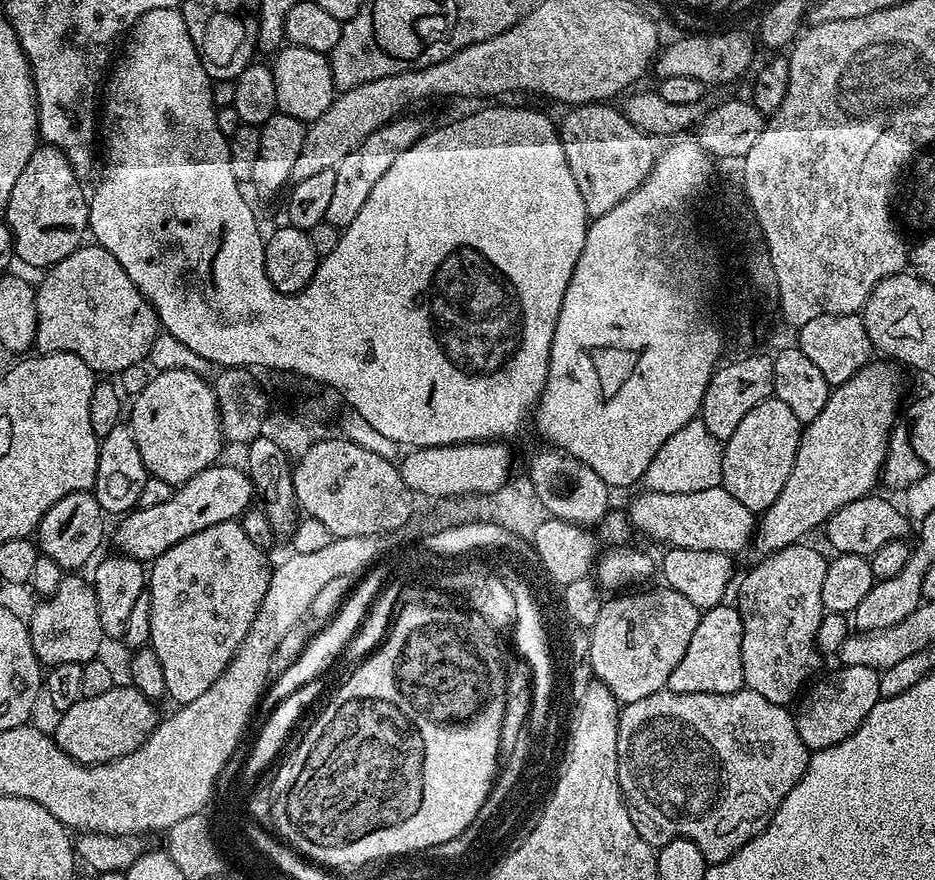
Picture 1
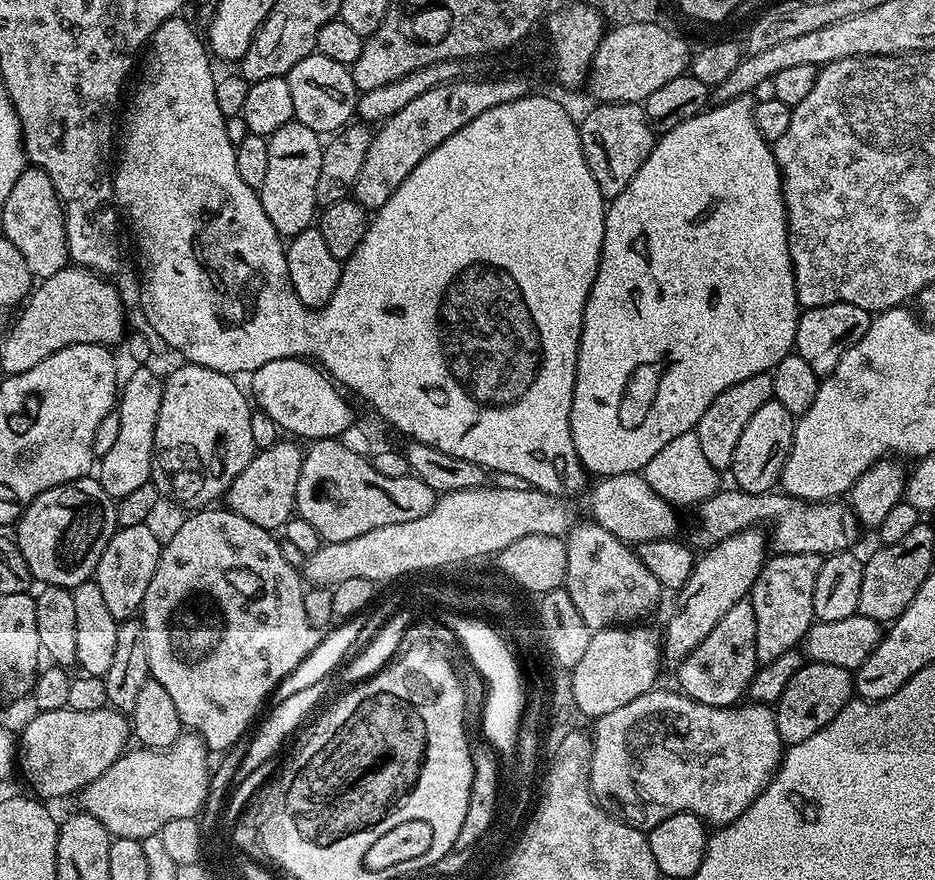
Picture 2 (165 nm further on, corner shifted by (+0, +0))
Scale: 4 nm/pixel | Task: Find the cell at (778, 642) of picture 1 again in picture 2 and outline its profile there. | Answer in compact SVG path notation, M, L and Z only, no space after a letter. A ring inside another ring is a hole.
M776 554L765 559L750 593L756 623L756 658L761 665L795 649L811 630L816 620L814 582L818 582L823 561L824 557L818 554Z

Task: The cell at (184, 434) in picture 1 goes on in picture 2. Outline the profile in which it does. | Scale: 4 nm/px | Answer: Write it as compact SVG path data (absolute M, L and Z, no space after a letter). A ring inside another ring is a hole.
M187 362L181 363L181 368L176 368L173 370L172 373L169 374L169 376L166 376L166 379L164 380L164 389L162 390L162 407L158 410L158 426L154 430L154 458L152 459L152 480L155 483L156 488L159 490L161 497L167 498L168 496L172 500L177 500L180 504L185 504L186 507L188 507L188 510L200 510L203 509L205 506L211 505L213 502L219 501L216 500L225 495L228 491L228 487L231 486L231 484L234 482L234 478L238 478L238 474L242 474L242 470L246 470L246 466L250 466L250 462L253 460L253 458L257 454L257 447L256 443L254 442L254 437L252 435L252 432L250 431L250 418L252 417L252 413L254 411L253 405L250 403L249 397L246 395L244 397L244 392L242 389L239 388L238 385L235 384L233 377L229 375L227 372L219 372L218 370L210 370L206 366L202 366L201 364L190 364Z

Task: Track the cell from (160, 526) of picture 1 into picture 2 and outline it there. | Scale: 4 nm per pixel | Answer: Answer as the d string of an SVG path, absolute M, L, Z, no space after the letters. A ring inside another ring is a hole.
M281 438L268 448L259 449L250 466L246 466L246 470L242 470L242 474L238 474L238 478L234 478L228 487L226 507L234 514L242 514L246 522L254 522L254 526L269 530L283 529L296 510L298 474L302 474L304 461L304 452L298 445L291 439Z

